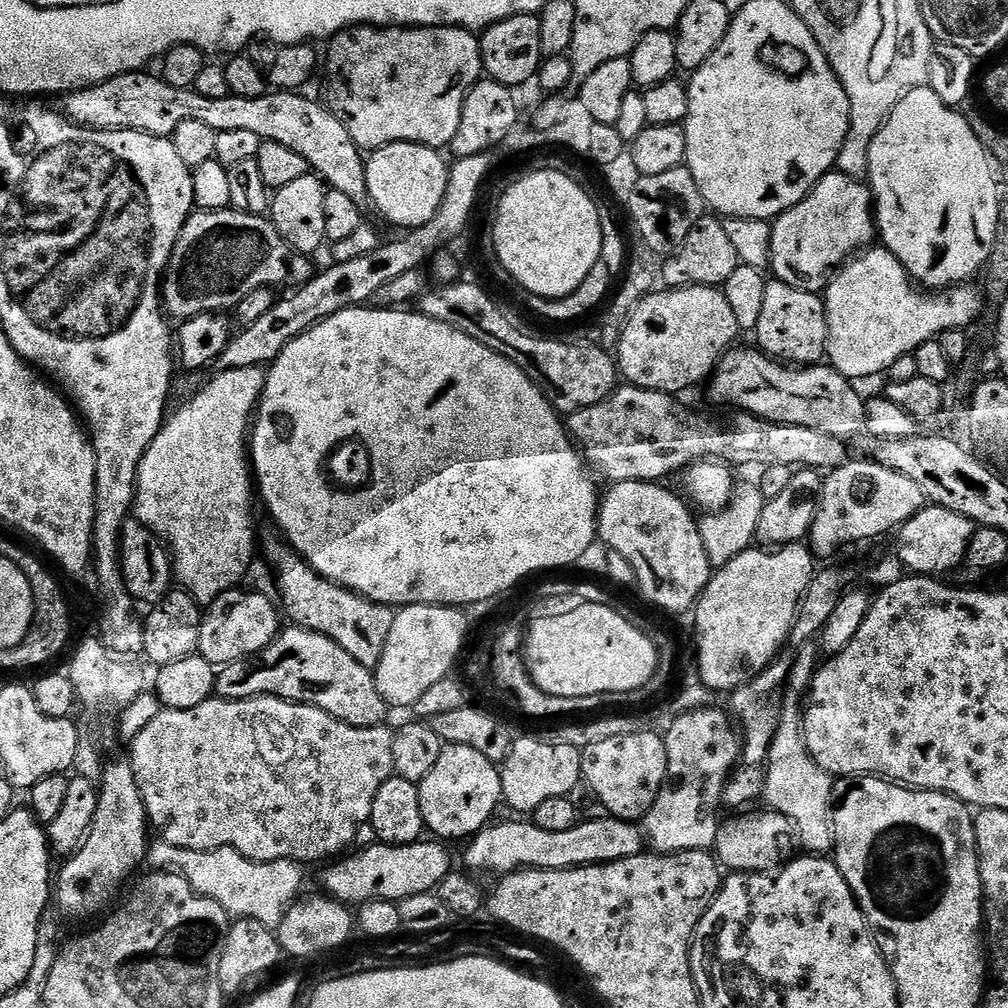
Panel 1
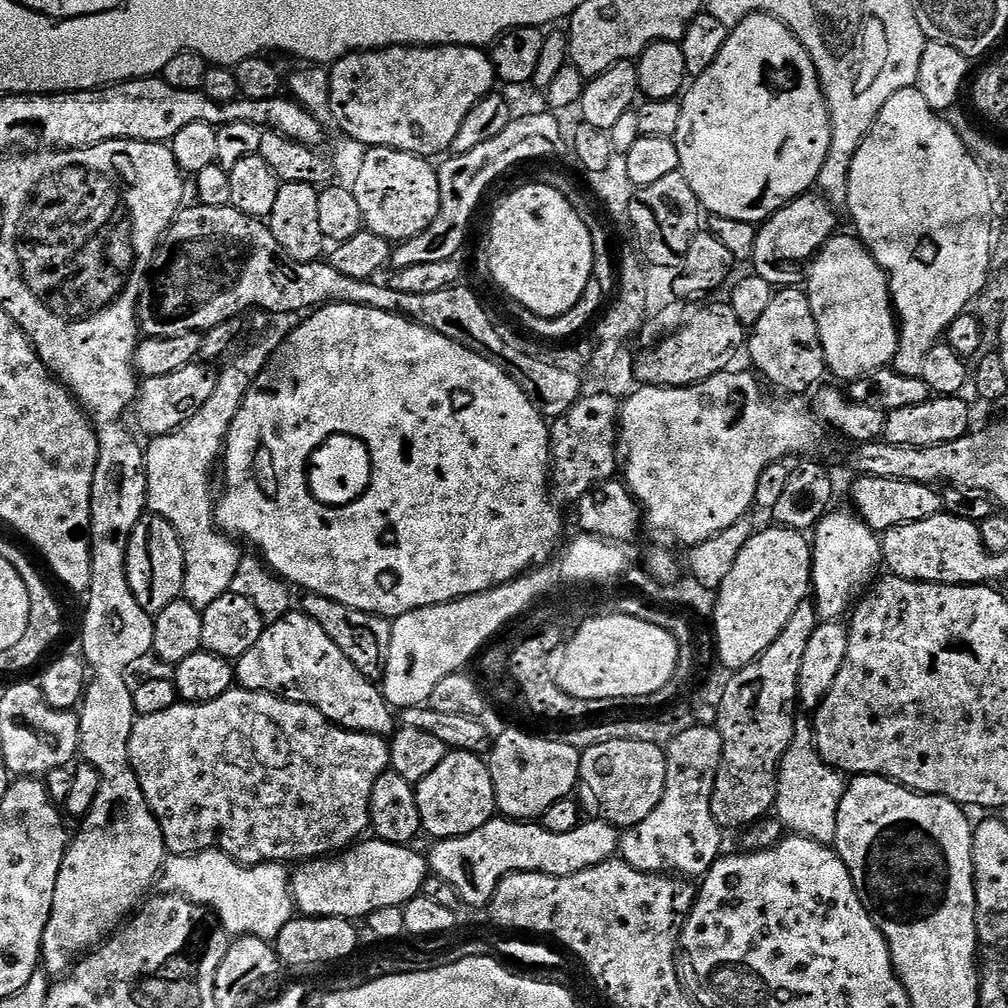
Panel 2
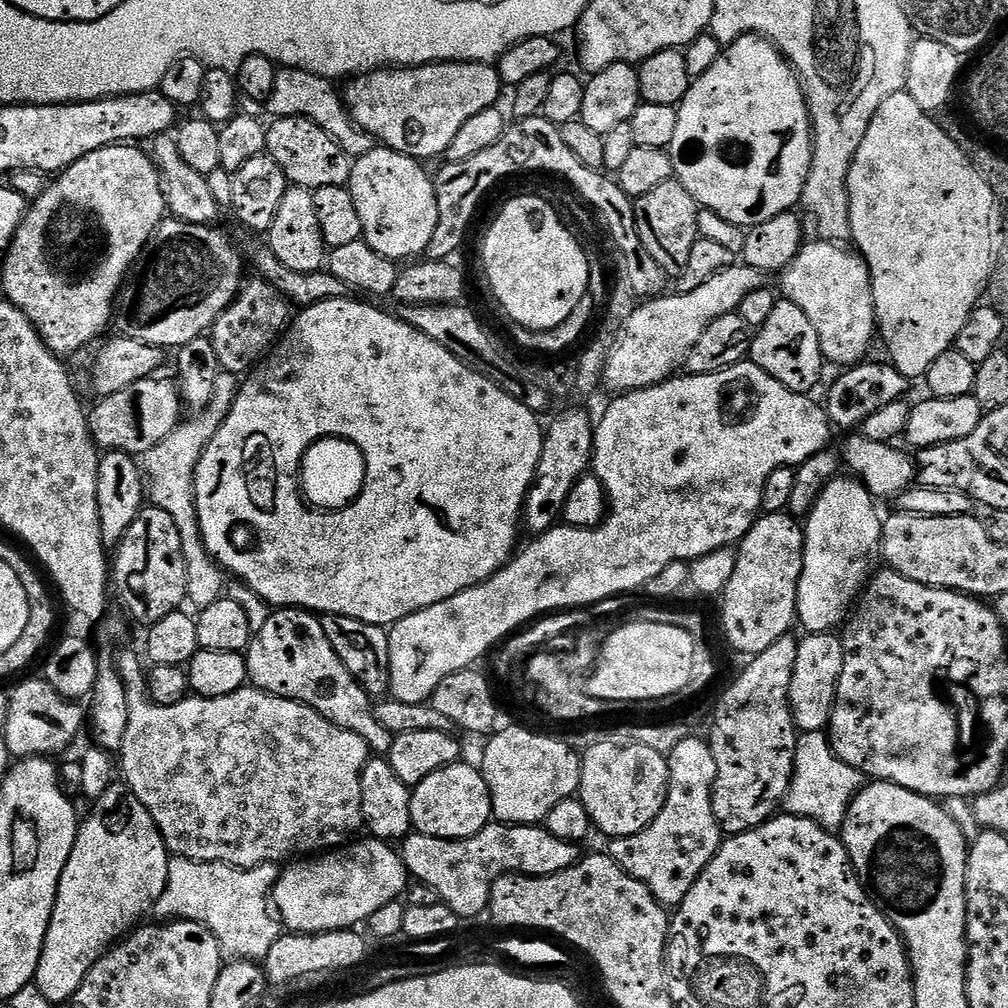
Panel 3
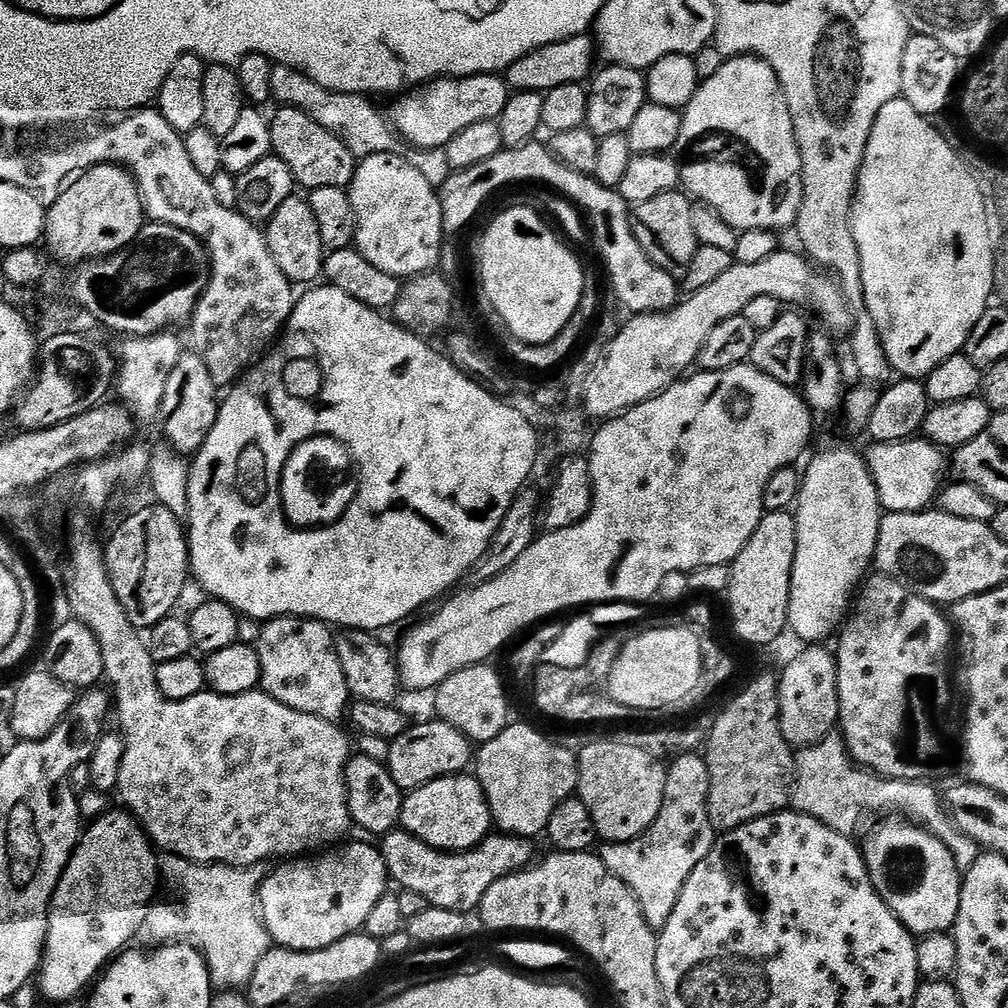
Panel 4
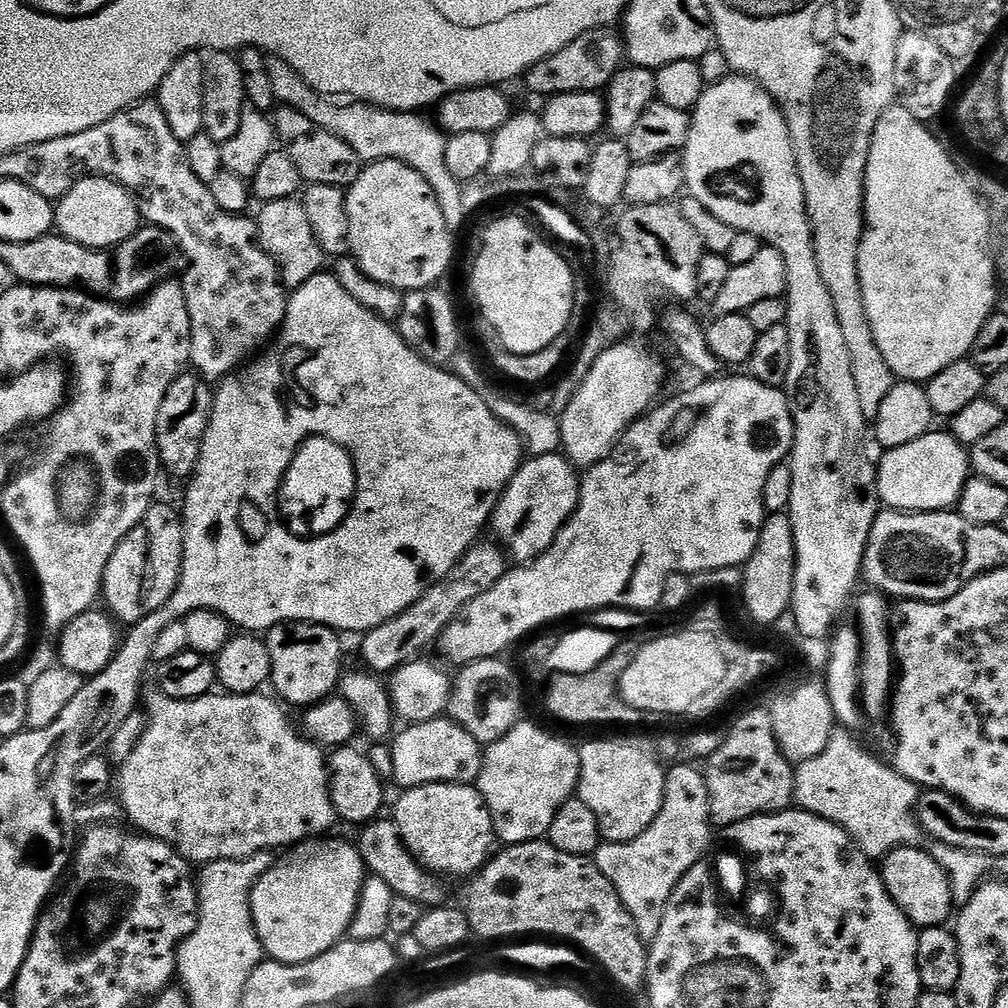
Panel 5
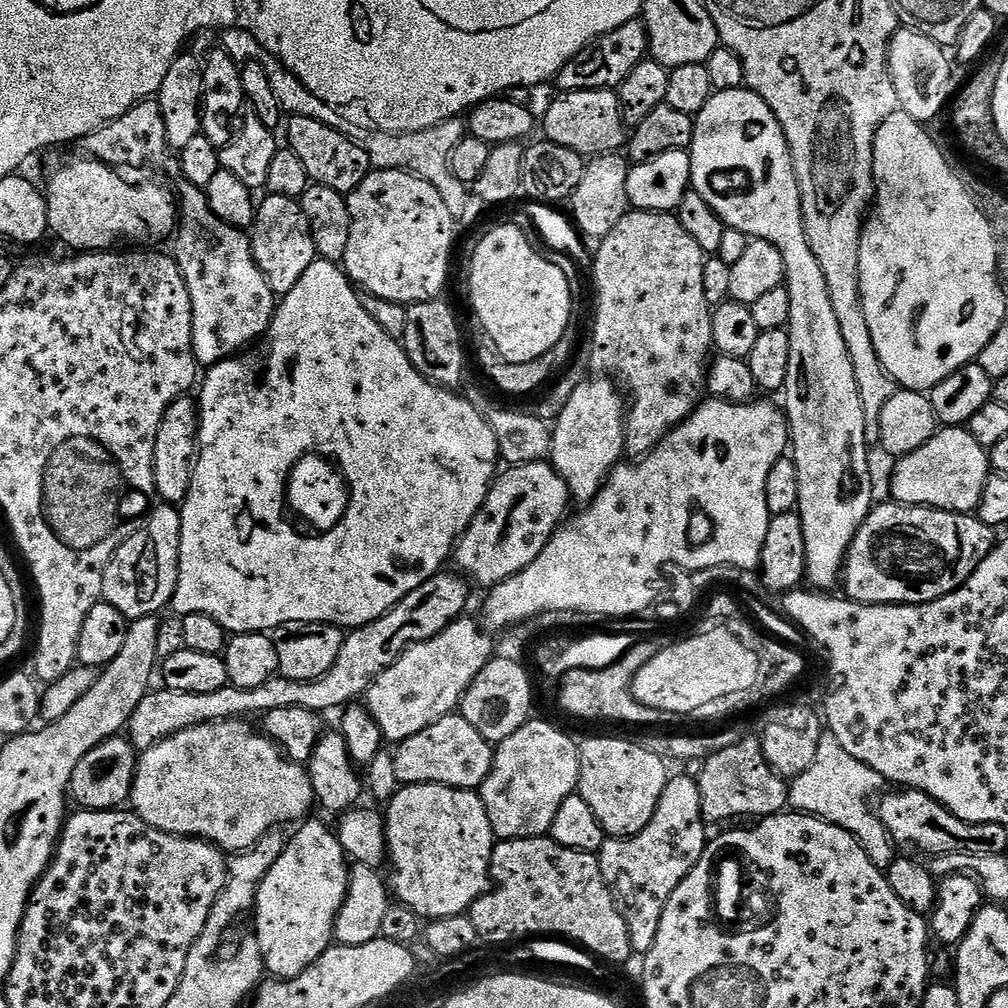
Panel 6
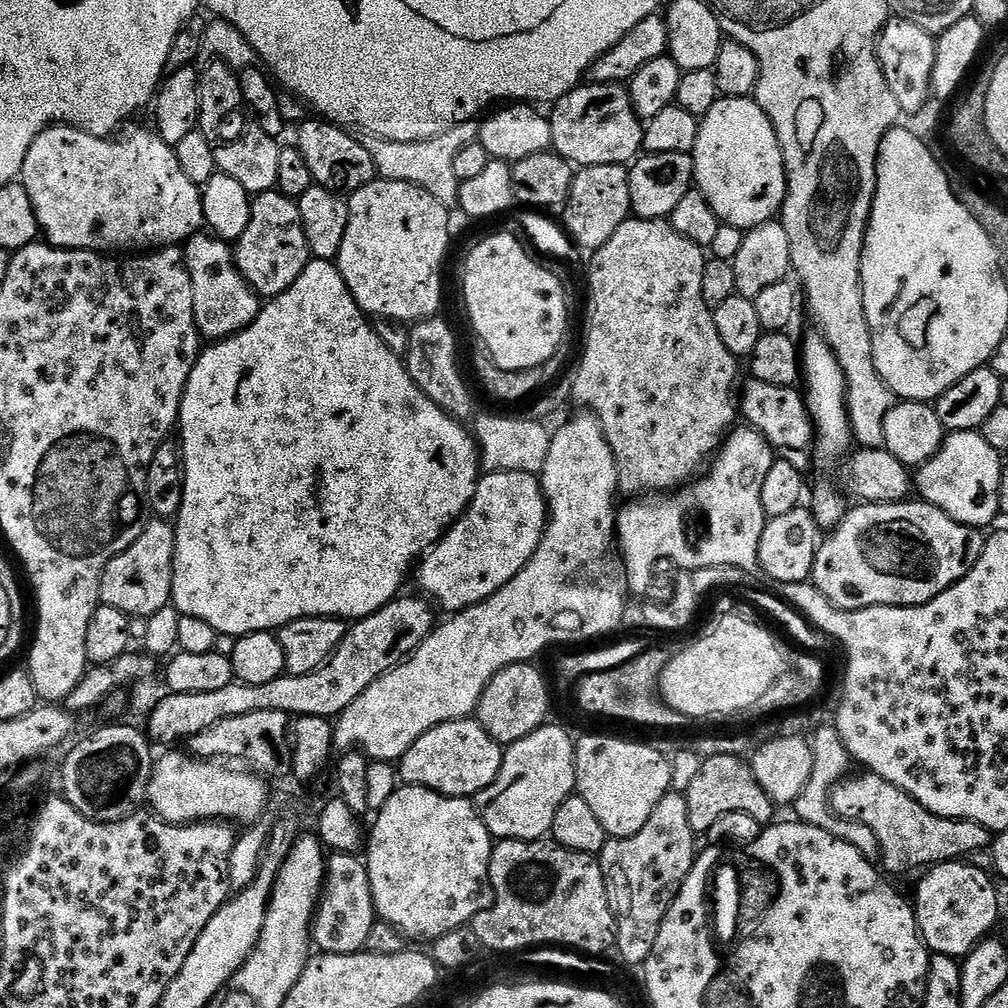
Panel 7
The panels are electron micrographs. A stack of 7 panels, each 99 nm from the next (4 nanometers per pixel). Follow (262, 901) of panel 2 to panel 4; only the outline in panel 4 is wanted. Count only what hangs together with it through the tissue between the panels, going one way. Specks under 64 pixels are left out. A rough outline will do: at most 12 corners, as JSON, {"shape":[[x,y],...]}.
{"shape":[[165,855],[184,905],[153,903],[152,942],[191,942],[217,989],[247,989],[270,947],[267,863]]}

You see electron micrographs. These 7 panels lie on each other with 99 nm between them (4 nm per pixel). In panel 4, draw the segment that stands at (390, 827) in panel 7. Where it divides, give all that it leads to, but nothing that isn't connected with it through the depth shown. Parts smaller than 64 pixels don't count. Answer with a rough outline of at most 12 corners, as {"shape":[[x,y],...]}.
{"shape":[[475,775],[405,795],[399,827],[442,852],[493,831]]}

